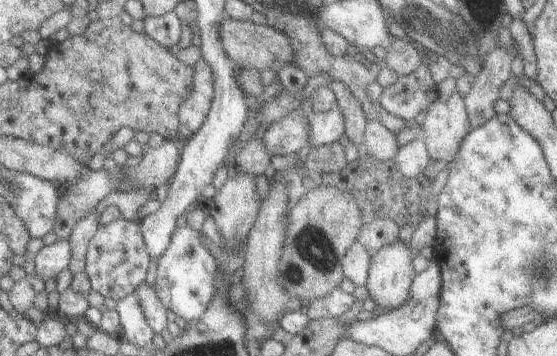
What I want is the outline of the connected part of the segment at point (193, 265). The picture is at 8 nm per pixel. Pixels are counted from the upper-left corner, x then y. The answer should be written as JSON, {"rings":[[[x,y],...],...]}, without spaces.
{"rings":[[[189,226],[175,228],[169,244],[157,259],[155,283],[152,285],[155,295],[163,308],[171,310],[184,321],[195,321],[203,315],[209,300],[215,294],[215,259],[205,248],[204,238]]]}

